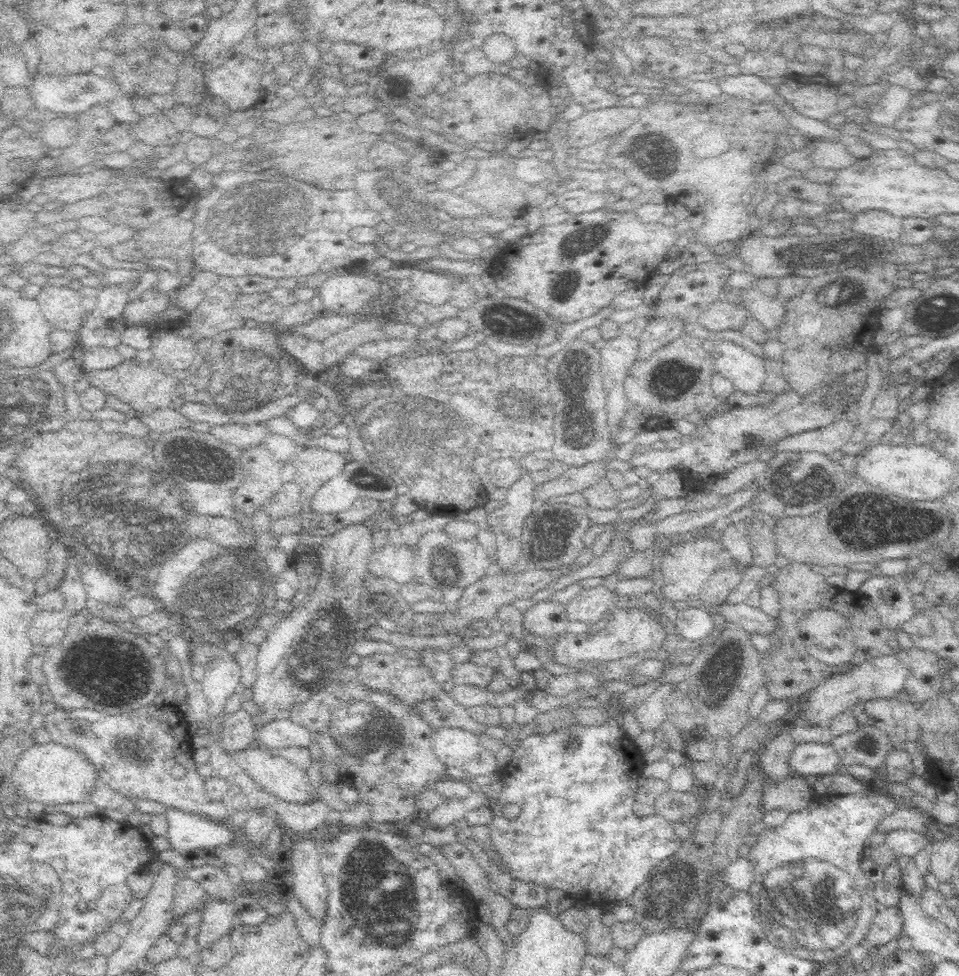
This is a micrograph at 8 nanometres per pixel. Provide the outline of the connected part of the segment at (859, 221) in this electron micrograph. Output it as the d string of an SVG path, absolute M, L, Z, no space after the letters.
M866 210L854 214L852 230L873 236L879 242L898 242L902 234L902 218L896 218L884 210Z

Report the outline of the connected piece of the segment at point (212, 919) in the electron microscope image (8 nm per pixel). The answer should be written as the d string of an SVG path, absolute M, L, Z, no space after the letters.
M218 900L209 901L201 909L201 920L193 935L198 941L199 949L204 950L204 946L211 946L220 937L229 934L232 919L238 910L233 905Z

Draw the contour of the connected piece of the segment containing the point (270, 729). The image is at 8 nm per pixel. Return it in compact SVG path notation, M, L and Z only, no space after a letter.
M272 722L258 730L258 738L262 744L270 748L290 748L290 746L306 746L310 742L310 732L304 726L286 722Z

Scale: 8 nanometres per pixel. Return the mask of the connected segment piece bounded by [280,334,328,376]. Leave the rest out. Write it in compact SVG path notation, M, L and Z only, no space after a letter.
M290 334L290 336L280 336L280 346L304 366L302 370L304 375L312 376L312 372L328 372L324 370L324 364L322 364L320 342Z

